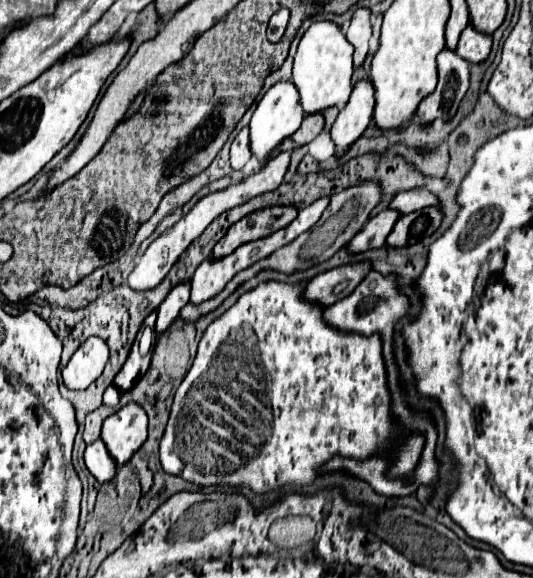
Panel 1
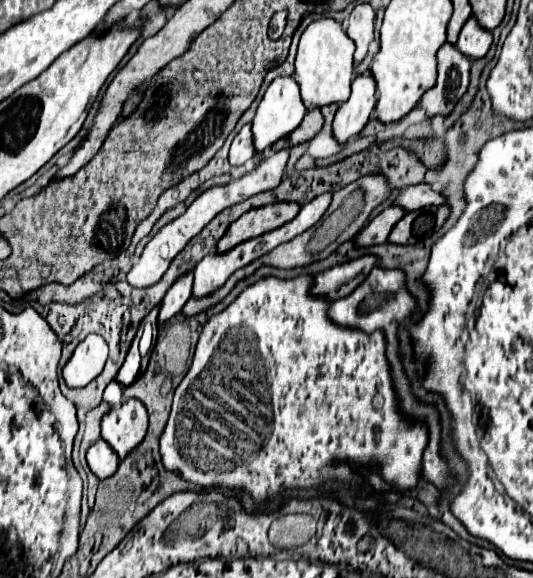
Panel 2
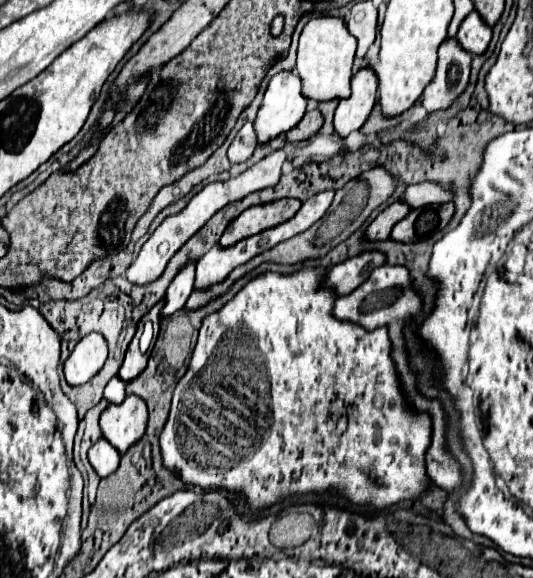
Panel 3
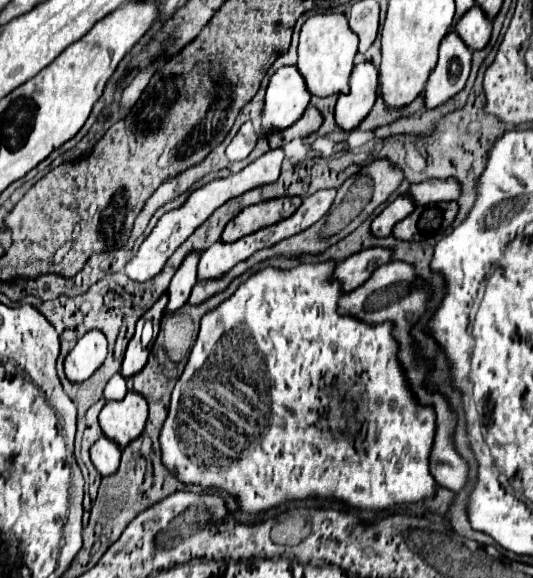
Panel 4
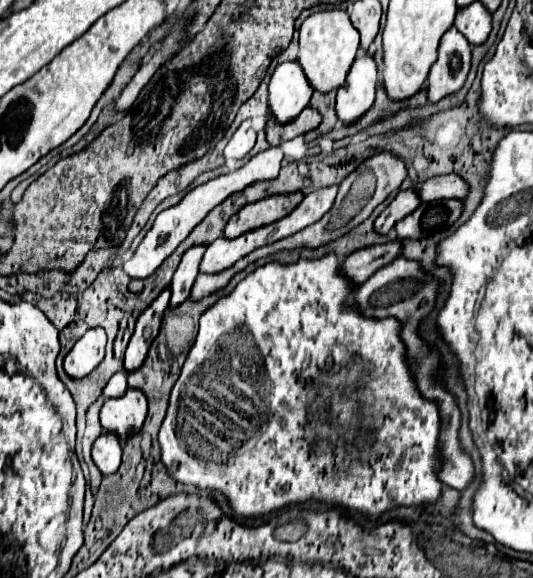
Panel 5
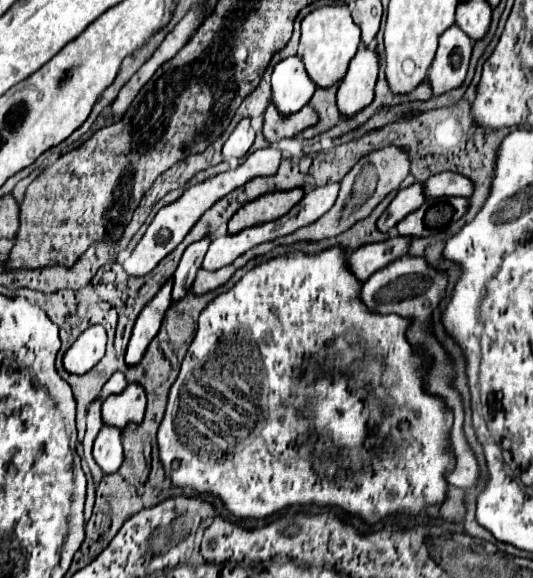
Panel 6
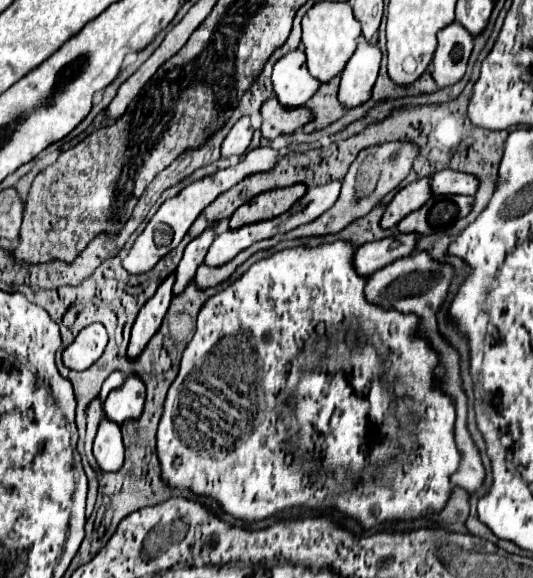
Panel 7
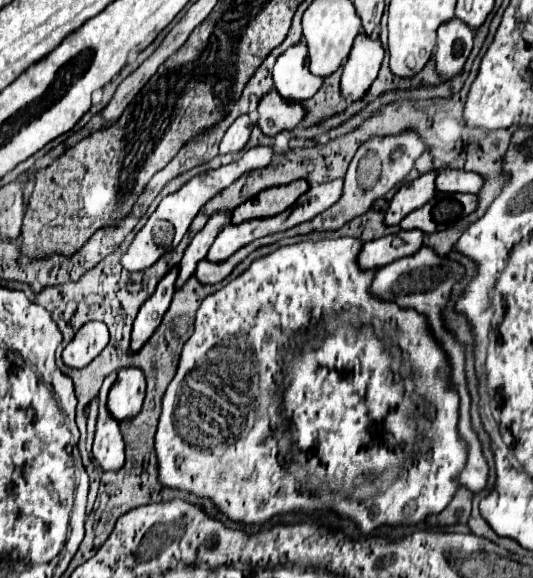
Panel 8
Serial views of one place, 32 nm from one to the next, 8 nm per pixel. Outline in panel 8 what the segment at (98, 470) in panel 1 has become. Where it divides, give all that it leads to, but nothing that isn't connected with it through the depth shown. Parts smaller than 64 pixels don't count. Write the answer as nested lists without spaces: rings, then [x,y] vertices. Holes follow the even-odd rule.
[[[100,400],[100,416],[94,438],[94,458],[102,470],[120,470],[124,464],[124,442],[118,422],[108,414],[106,400]]]

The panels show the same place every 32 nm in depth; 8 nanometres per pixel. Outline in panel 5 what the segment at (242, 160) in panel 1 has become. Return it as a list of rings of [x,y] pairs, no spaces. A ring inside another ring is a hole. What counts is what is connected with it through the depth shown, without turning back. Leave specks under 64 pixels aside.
[[[246,120],[246,122],[240,124],[240,128],[236,130],[236,134],[228,142],[228,146],[224,150],[224,156],[228,160],[240,160],[240,158],[244,158],[252,150],[254,144],[256,144],[256,132],[252,130],[250,122]]]

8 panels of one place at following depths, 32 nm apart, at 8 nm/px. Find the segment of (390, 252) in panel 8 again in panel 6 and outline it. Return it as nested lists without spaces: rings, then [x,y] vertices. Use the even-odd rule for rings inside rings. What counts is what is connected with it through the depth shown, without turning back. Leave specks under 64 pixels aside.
[[[396,236],[386,242],[360,246],[348,256],[348,270],[356,276],[356,280],[366,282],[376,270],[404,256],[408,252],[408,244],[410,244],[410,238]]]

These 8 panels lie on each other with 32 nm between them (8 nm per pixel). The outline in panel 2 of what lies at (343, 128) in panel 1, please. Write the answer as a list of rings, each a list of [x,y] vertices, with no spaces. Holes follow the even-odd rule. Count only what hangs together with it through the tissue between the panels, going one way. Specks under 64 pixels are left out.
[[[358,76],[352,82],[352,96],[338,108],[334,124],[332,124],[332,136],[338,144],[346,144],[352,136],[360,134],[362,128],[368,124],[370,114],[376,106],[376,84],[374,78]]]

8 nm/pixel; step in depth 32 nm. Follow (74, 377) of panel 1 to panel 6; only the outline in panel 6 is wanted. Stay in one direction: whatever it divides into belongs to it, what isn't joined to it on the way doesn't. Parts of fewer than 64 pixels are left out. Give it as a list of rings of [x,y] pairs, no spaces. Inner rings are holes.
[[[90,326],[64,354],[64,368],[72,374],[90,372],[104,356],[106,330],[100,326]]]

